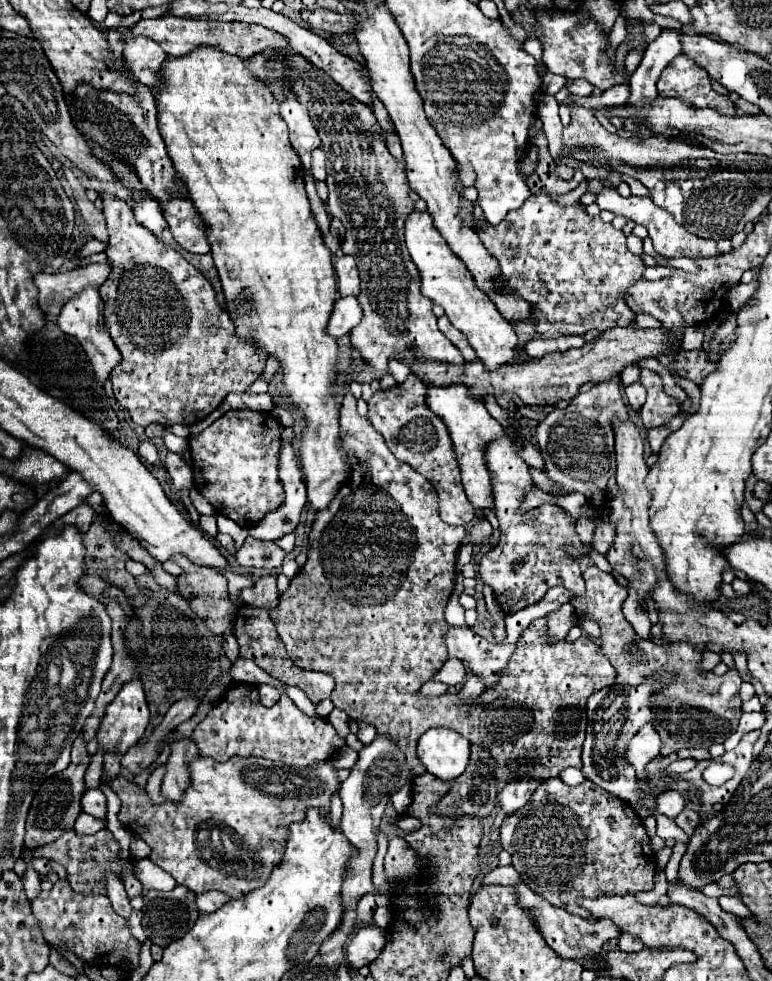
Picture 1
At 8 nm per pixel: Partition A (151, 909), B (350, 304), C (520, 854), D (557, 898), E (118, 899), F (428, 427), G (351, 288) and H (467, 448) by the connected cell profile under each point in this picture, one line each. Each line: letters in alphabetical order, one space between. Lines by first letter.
A
B
C D
E
F
G
H

